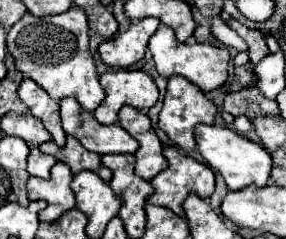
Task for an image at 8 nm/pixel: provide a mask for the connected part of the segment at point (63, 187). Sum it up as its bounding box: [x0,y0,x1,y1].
[26,162,74,212]

